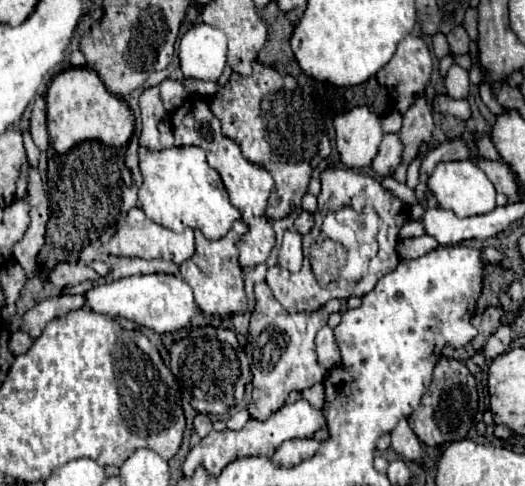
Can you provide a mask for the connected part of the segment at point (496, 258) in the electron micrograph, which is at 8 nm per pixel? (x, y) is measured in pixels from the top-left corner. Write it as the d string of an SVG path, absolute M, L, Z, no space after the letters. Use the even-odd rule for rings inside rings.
M482 248L482 260L486 264L500 264L504 260L504 254L498 248Z

